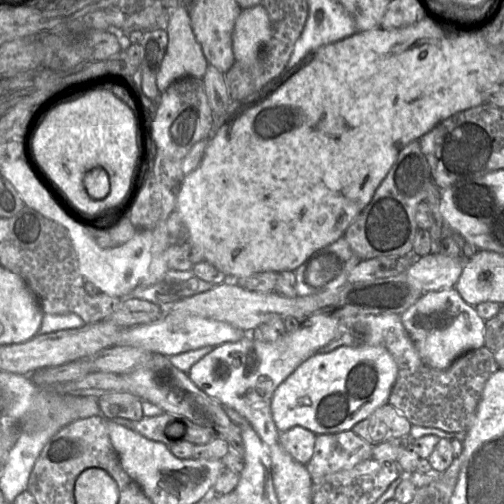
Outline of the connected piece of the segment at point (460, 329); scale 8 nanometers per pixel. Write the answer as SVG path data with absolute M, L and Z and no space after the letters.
M449 288L439 291L433 292L426 292L418 299L418 301L409 307L401 316L401 322L406 329L407 333L409 334L410 338L412 339L421 359L431 368L437 370L444 370L449 367L459 356L463 355L464 353L478 349L484 346L484 339L485 339L485 321L480 318L475 310L474 306L467 304L460 294L456 291L455 288Z

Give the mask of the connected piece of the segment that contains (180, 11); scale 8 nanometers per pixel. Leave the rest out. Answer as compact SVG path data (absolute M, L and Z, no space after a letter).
M179 4L170 10L167 28L168 43L156 77L160 93L185 77L203 78L208 62L196 40L190 21L190 8Z

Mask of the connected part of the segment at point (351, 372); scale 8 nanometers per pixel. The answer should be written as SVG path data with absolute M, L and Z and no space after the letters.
M338 347L304 361L275 390L271 400L274 423L280 432L301 426L314 434L351 430L377 408L387 404L397 377L397 365L383 347Z

